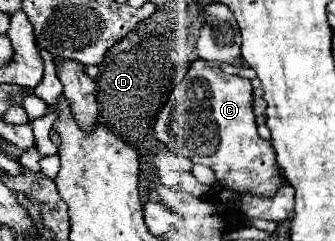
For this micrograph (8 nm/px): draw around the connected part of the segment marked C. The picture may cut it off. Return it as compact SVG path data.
M195 59L157 115L157 141L193 163L211 167L215 177L237 193L251 191L257 195L273 195L283 177L271 143L257 135L255 115L251 111L251 91L249 79L225 75L215 61Z

